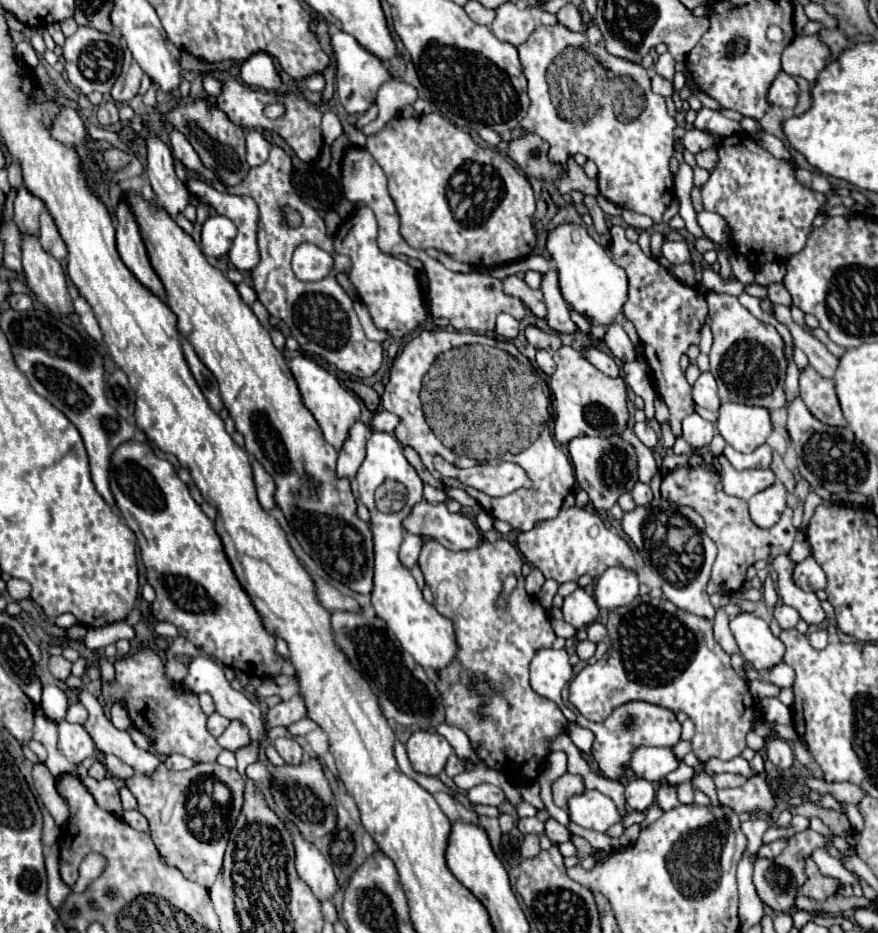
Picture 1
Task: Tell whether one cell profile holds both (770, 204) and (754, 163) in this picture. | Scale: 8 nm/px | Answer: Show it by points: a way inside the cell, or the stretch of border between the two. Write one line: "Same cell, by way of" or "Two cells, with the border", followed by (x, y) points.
Same cell, by way of (770, 167)

